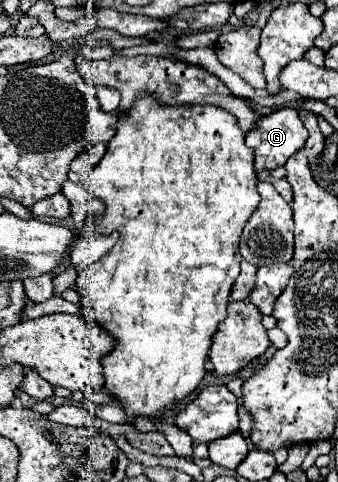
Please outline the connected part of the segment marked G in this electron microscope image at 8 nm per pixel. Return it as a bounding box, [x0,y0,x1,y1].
[245,106,307,168]

